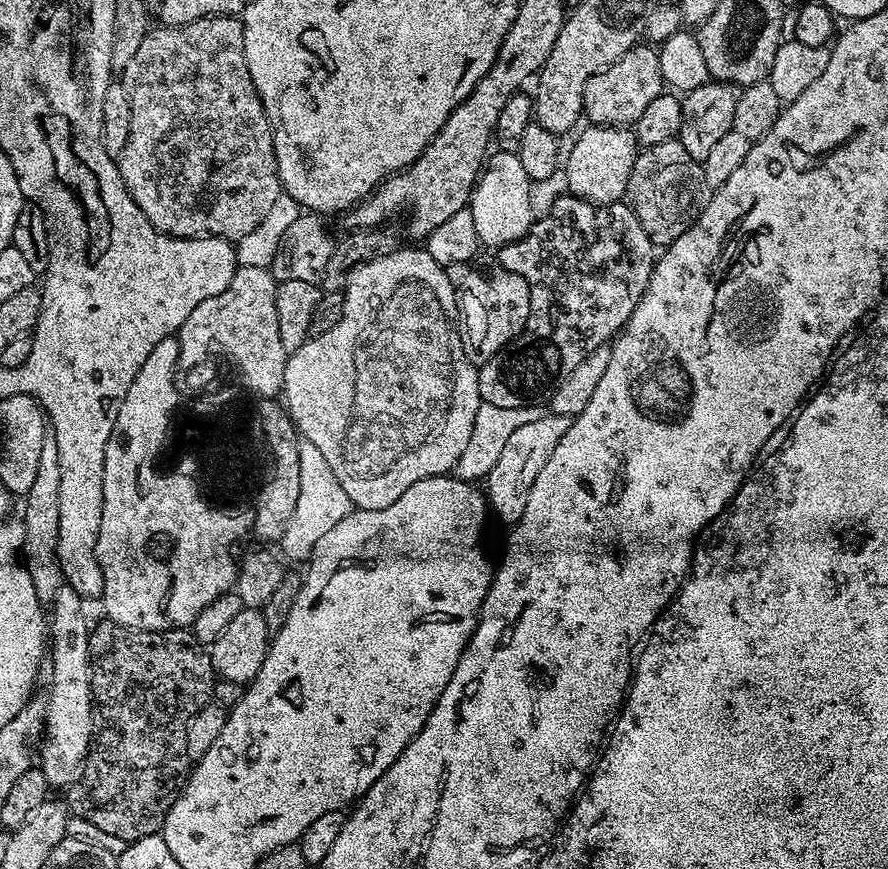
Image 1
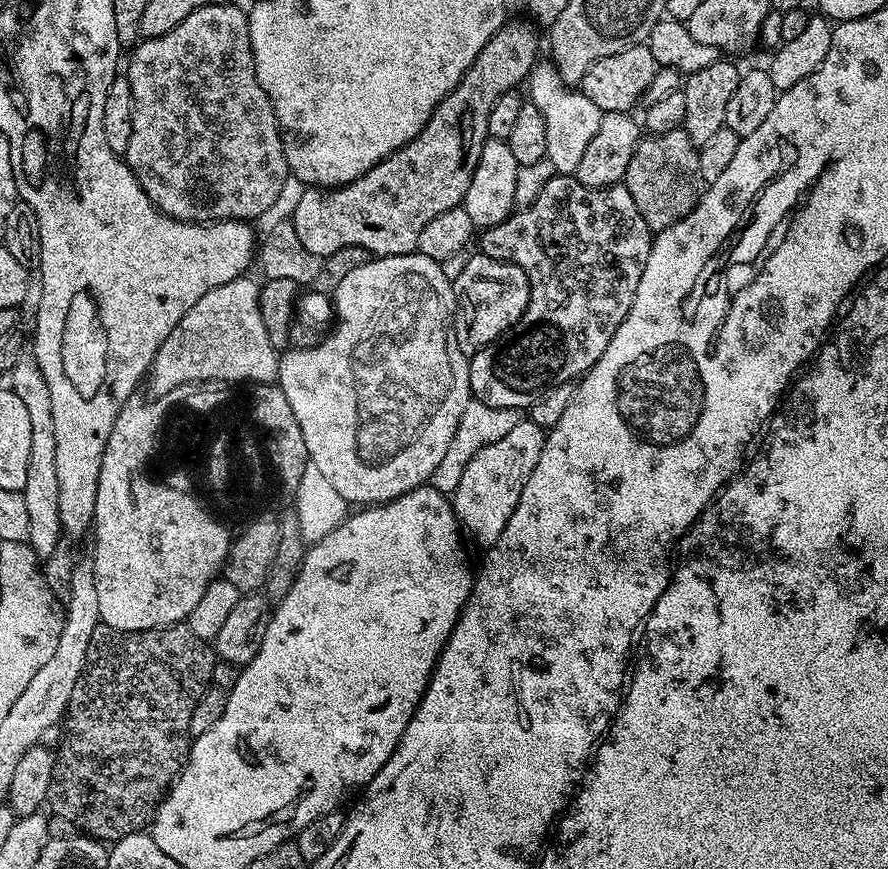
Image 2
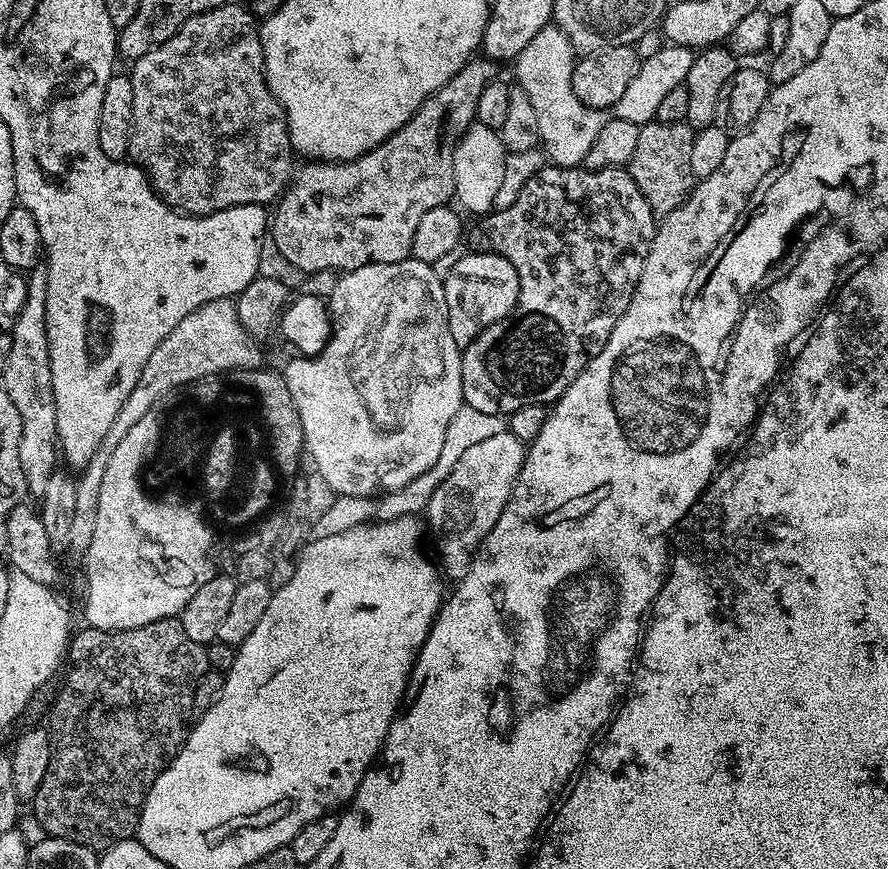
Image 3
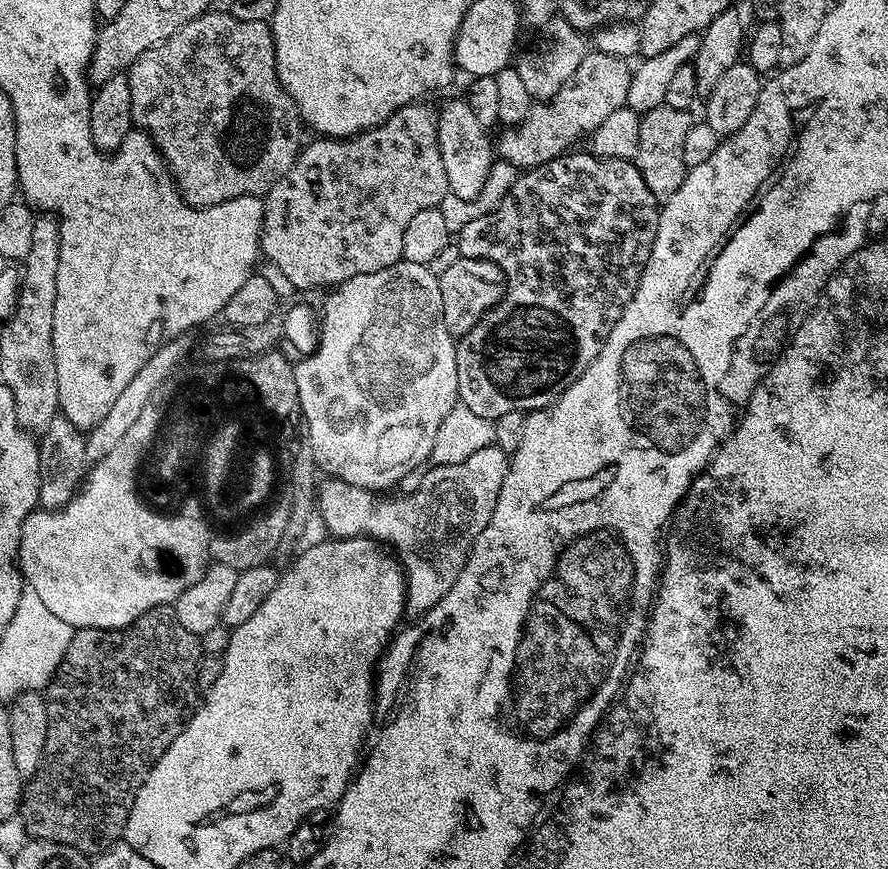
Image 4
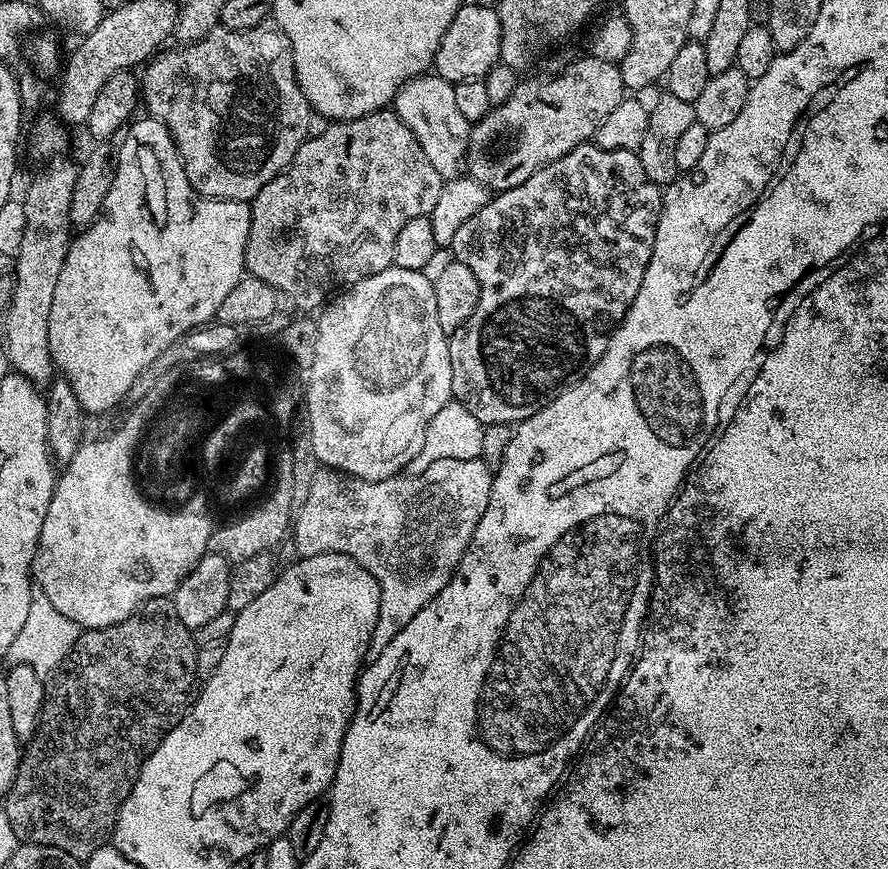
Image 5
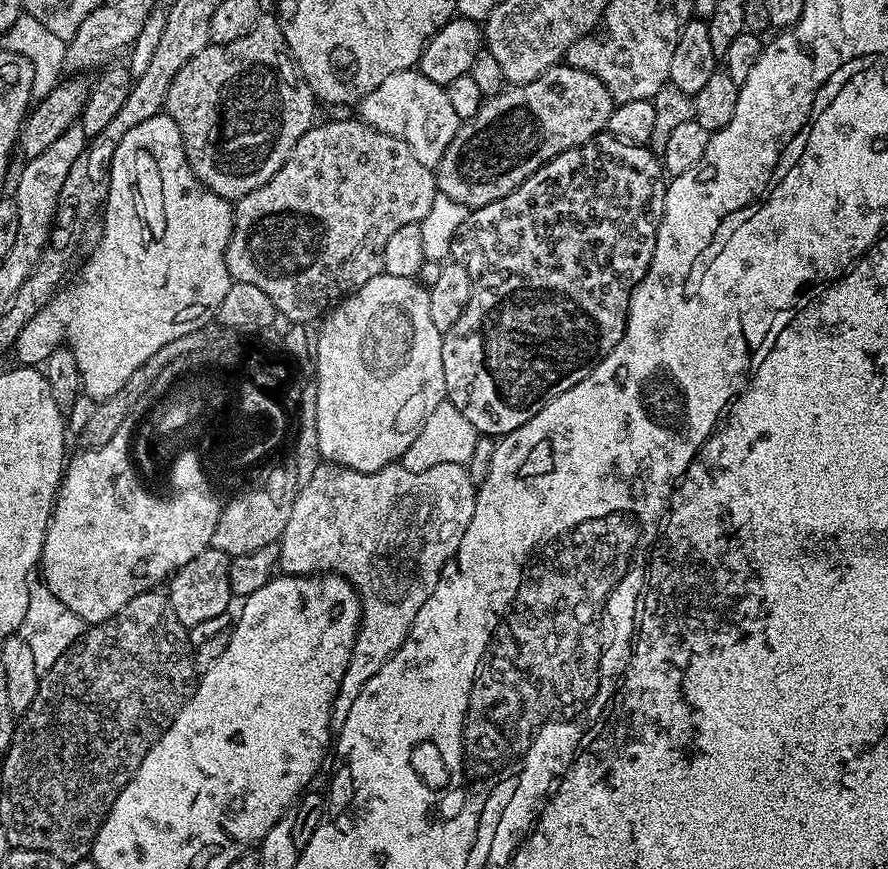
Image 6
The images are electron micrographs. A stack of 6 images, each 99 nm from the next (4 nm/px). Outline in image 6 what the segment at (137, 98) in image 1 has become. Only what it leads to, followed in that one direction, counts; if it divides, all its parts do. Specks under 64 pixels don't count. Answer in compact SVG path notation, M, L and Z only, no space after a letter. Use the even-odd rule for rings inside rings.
M264 14L246 38L225 44L209 42L198 54L194 54L194 58L190 58L186 66L174 74L174 82L170 82L170 90L166 94L164 112L178 126L188 165L204 187L226 201L235 202L266 184L284 165L298 138L314 126L316 107L317 98L296 65L296 57L288 49L279 19L275 15Z

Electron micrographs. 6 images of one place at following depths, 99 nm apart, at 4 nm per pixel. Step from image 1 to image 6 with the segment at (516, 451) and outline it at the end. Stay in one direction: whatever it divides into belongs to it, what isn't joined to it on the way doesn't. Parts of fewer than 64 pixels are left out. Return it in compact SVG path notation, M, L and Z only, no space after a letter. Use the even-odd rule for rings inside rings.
M320 462L314 474L310 477L310 482L306 486L298 488L294 498L294 510L290 510L290 518L286 522L286 530L280 535L280 563L279 571L285 576L314 576L317 574L332 573L337 576L345 576L352 582L352 587L356 590L356 595L360 598L360 629L354 638L354 650L350 654L350 662L346 662L346 674L342 674L342 682L338 686L338 694L334 694L332 703L332 727L340 729L346 722L346 714L350 714L350 709L354 706L354 701L358 699L358 694L362 694L362 689L366 687L366 682L386 666L388 659L394 655L406 642L410 634L410 626L414 626L414 618L418 618L418 610L434 594L434 586L438 586L438 578L446 566L446 562L458 550L458 542L462 542L462 534L466 534L466 526L470 526L470 518L474 518L474 506L476 505L477 485L472 483L467 467L463 464L446 462L442 466L430 466L430 470L418 470L411 472L406 470L400 463L391 464L382 470L373 472L359 472L343 468L340 464L330 464Z

